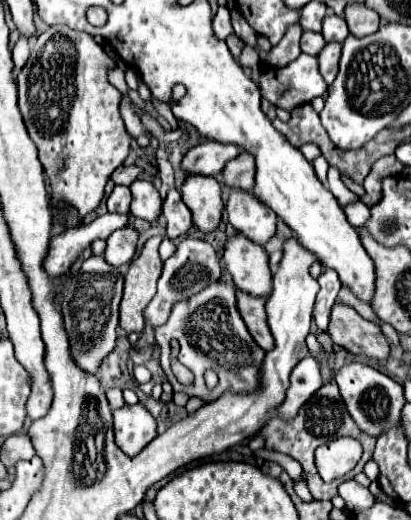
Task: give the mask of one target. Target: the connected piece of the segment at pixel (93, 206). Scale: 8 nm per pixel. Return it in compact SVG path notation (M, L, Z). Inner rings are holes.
M59 26L37 36L25 68L17 76L19 110L49 178L51 202L57 208L61 208L61 204L75 208L81 220L89 212L97 210L105 196L105 184L109 176L125 162L131 150L131 136L127 134L119 112L123 94L109 82L109 70L113 68L113 58L109 58L109 54L89 34Z

